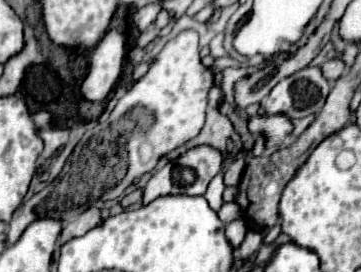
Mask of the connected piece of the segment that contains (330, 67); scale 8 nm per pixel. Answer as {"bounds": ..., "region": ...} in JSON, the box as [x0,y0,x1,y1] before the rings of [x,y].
{"bounds":[321,58,345,82],"region":[[[333,58],[321,64],[321,72],[329,82],[335,82],[343,74],[343,70],[345,70],[345,64],[339,58]]]}

